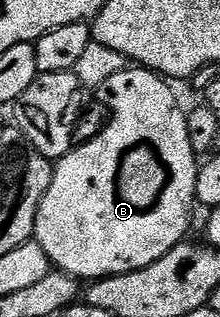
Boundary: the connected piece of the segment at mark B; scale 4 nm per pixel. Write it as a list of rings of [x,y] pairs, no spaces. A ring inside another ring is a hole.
[[[137,65],[116,73],[116,77],[108,77],[108,81],[104,81],[104,85],[97,88],[96,95],[102,98],[103,105],[110,110],[110,124],[95,139],[90,139],[87,143],[79,142],[63,159],[59,159],[53,164],[54,180],[50,182],[48,193],[44,193],[44,197],[40,201],[40,209],[36,213],[34,222],[34,239],[42,246],[44,253],[48,253],[51,264],[65,275],[71,275],[79,281],[97,281],[108,279],[112,275],[139,271],[160,261],[160,257],[164,257],[164,253],[168,253],[176,244],[187,238],[186,230],[190,227],[190,214],[193,213],[194,207],[196,208],[194,194],[196,193],[200,163],[192,149],[192,141],[188,141],[187,112],[184,107],[182,111],[173,89],[169,86],[173,87],[158,72],[147,71],[145,67]]]

